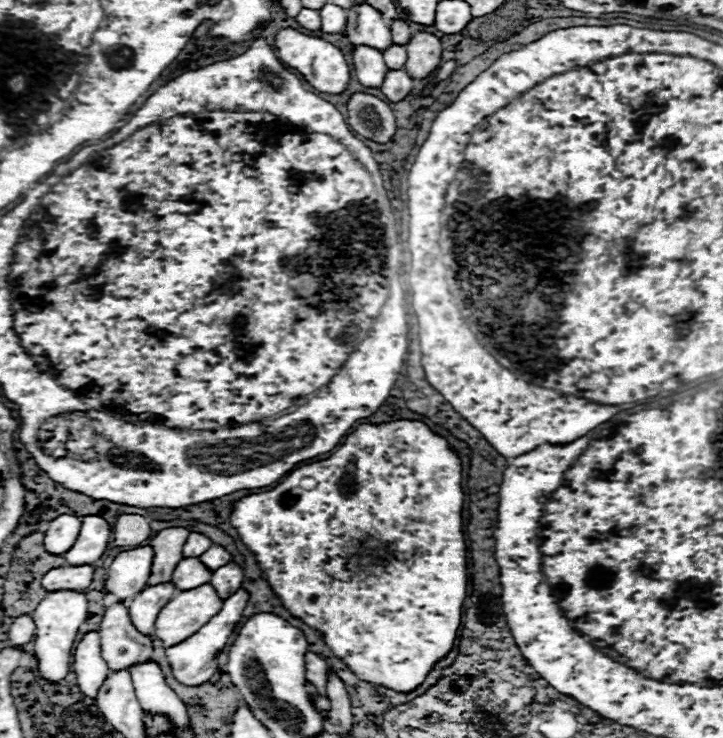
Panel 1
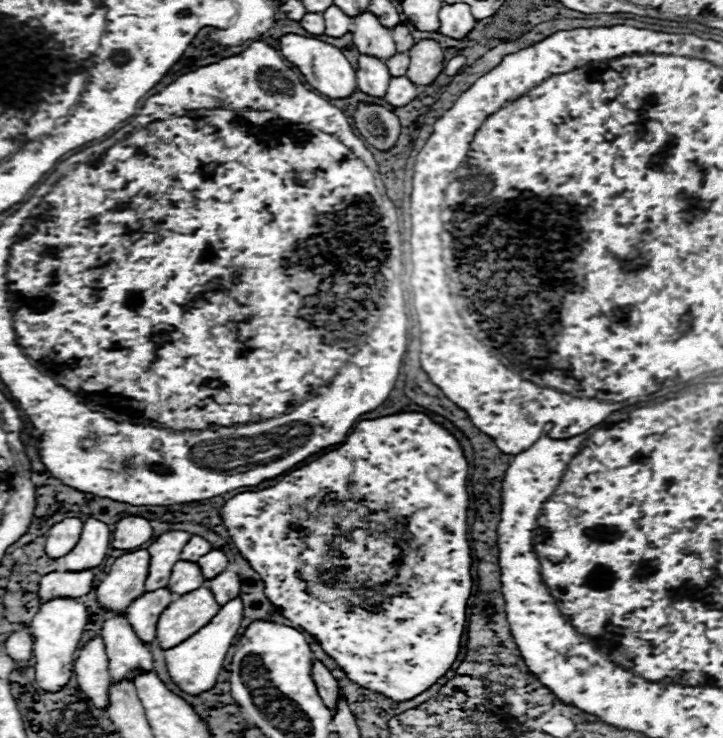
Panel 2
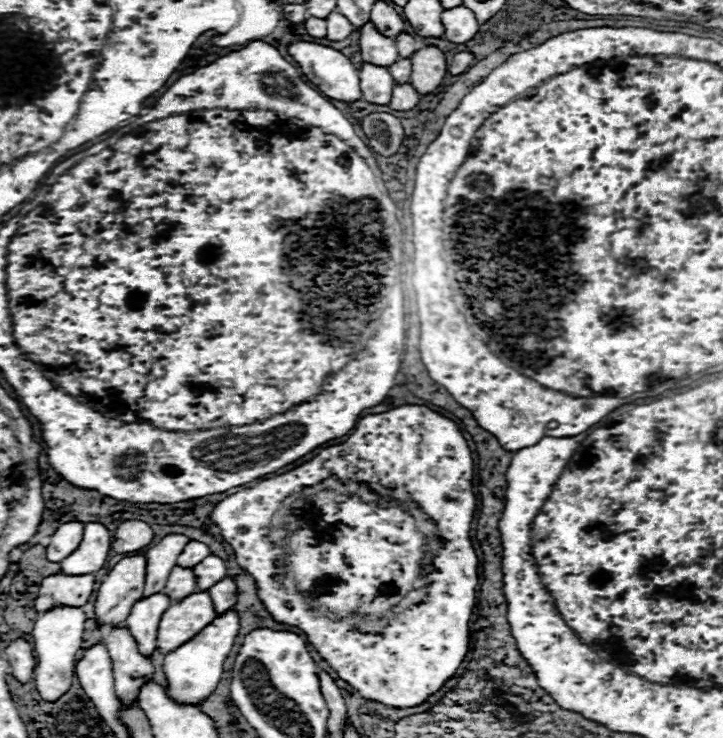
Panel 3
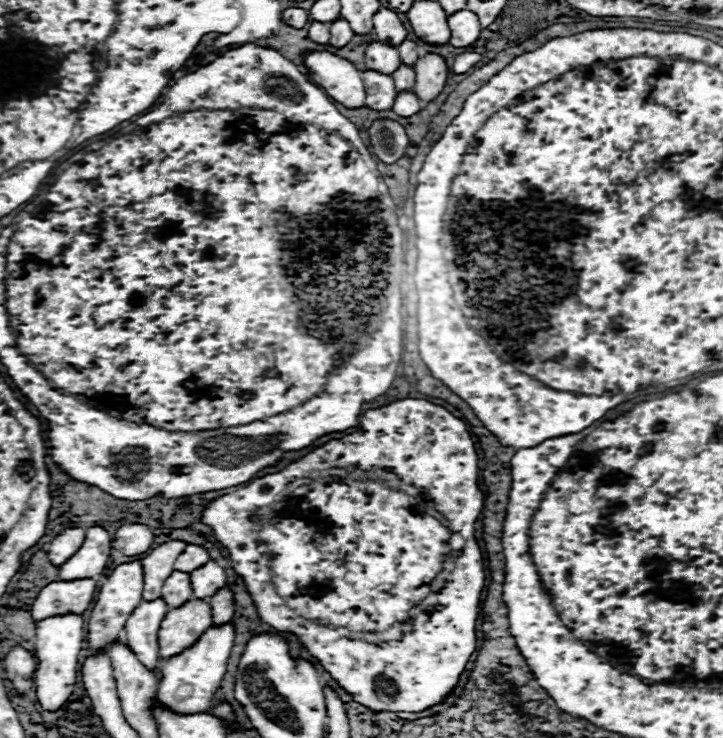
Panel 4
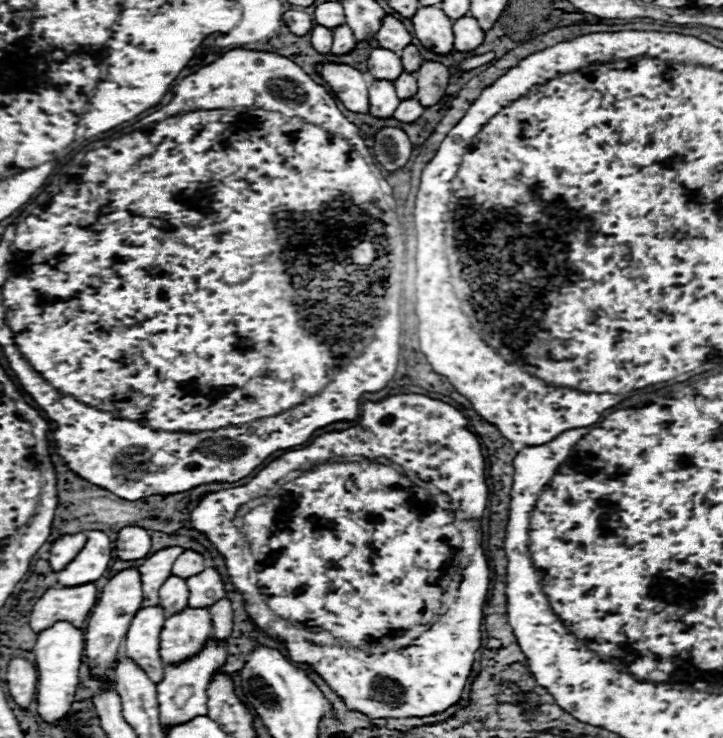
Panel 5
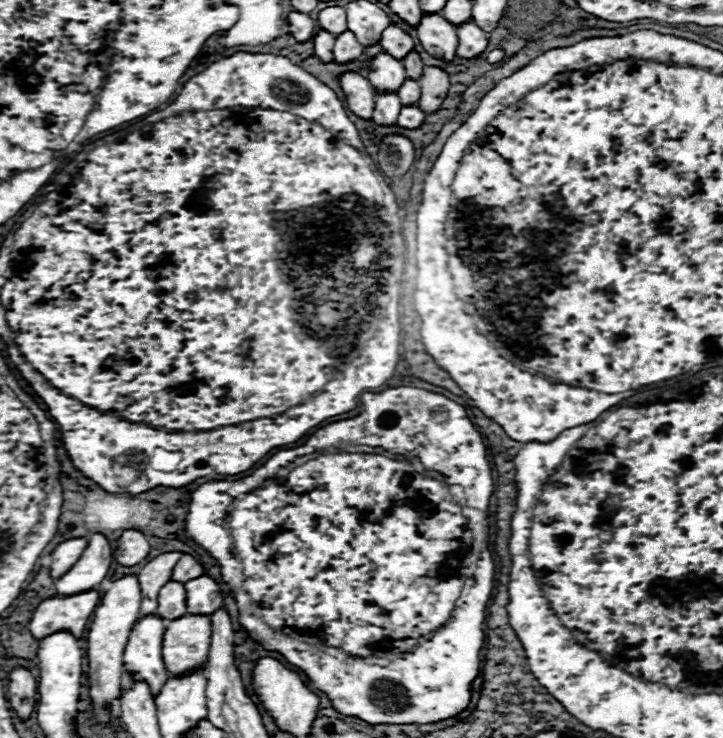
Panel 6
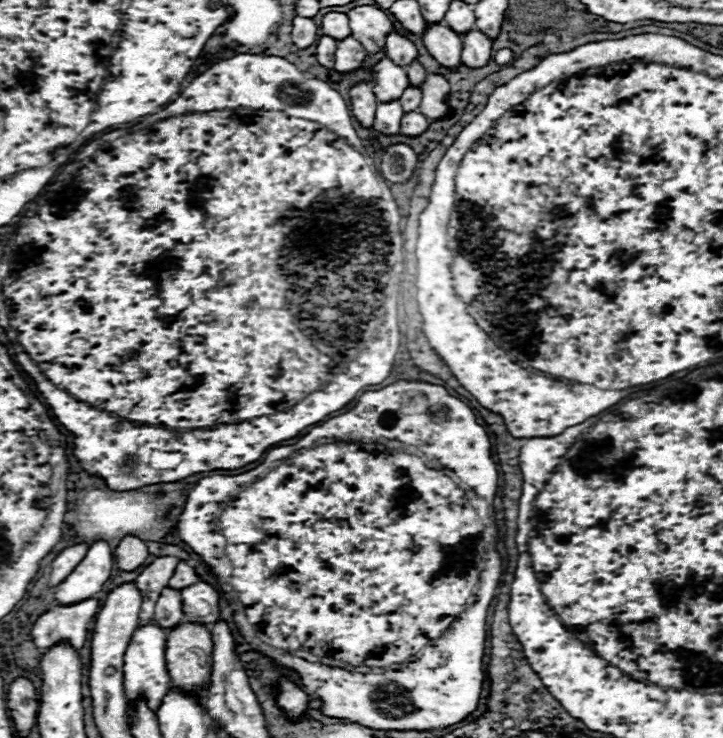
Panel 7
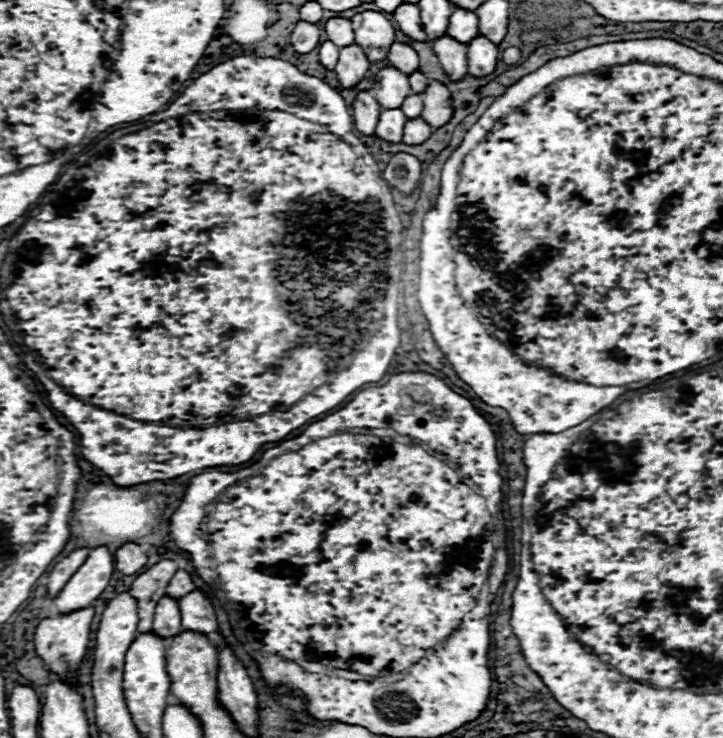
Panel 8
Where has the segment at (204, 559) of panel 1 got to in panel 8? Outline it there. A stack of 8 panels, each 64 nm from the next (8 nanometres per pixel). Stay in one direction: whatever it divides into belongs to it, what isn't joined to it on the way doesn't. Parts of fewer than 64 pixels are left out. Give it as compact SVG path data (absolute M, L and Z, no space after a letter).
M194 590L180 600L180 616L182 616L184 630L210 634L216 632L218 628L214 608L200 590Z

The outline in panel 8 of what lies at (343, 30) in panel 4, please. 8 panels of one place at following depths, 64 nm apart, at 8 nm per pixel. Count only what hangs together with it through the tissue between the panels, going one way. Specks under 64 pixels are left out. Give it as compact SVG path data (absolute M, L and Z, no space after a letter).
M352 44L352 46L346 46L340 50L340 58L338 58L334 72L336 72L342 88L352 90L364 78L368 68L370 68L370 64L366 60L366 54L362 52L362 48L358 44Z

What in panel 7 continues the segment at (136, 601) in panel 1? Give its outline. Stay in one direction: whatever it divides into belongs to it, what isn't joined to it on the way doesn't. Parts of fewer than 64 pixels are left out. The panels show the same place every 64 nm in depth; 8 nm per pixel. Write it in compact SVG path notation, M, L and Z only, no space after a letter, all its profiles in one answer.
M156 624L140 626L134 632L134 638L130 640L130 646L124 654L124 690L128 704L132 706L140 696L146 698L148 708L152 712L158 712L162 706L162 698L168 694L170 688L170 676L166 670L166 660L164 660L164 650L166 650L166 630L162 630Z

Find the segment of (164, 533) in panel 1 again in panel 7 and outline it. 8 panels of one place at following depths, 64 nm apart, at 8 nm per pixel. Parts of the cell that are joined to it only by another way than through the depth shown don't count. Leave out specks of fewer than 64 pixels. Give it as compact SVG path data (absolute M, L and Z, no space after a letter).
M162 556L156 558L150 566L142 570L142 574L134 580L140 596L142 596L142 608L140 608L140 624L150 624L154 618L154 606L162 590L168 586L168 580L172 578L176 564L180 560L174 556Z

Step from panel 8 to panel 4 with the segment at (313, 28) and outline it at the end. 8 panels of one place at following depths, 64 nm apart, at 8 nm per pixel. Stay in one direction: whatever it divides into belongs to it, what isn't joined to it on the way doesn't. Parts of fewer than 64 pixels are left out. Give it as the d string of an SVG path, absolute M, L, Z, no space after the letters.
M288 8L288 10L282 12L282 20L284 20L284 24L300 30L300 28L308 26L310 14L306 10L302 10L302 8Z

